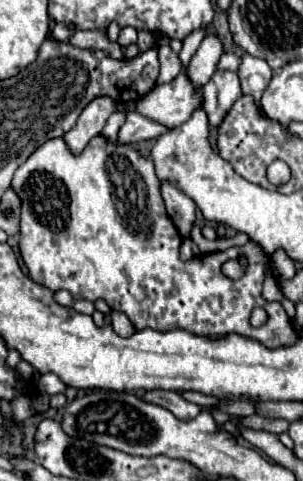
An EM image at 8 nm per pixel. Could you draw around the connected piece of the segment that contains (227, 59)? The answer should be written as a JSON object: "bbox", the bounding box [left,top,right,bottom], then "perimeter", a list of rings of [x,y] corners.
{"bbox":[217,52,241,72],"perimeter":[[[227,52],[227,54],[223,54],[223,56],[221,56],[221,60],[219,60],[217,68],[221,68],[221,70],[231,70],[231,72],[237,72],[239,64],[241,64],[241,56],[239,56],[239,54],[235,54],[235,52]]]}

